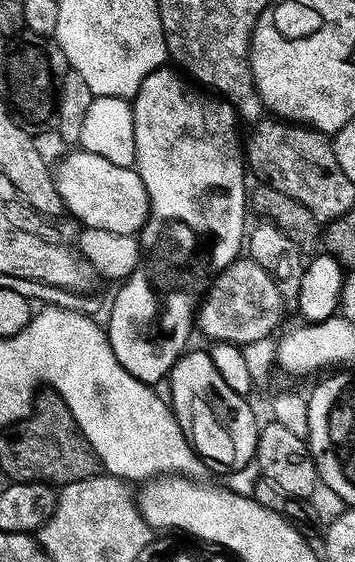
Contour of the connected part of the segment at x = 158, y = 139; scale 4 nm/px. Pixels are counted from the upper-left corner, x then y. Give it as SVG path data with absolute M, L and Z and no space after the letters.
M160 67L146 76L132 99L136 149L134 169L140 174L148 197L148 220L138 235L147 262L146 269L134 271L119 283L120 291L112 298L112 311L106 321L108 343L114 356L118 356L118 364L122 364L130 376L149 384L163 383L171 375L181 354L189 349L188 337L192 330L194 334L194 315L198 306L195 301L192 303L192 294L188 290L156 290L155 284L148 282L148 274L152 278L160 278L171 268L172 262L192 262L196 258L198 273L204 274L209 270L209 275L215 276L241 257L246 242L246 158L242 153L242 130L240 134L236 127L236 109L224 99L194 90L189 81L169 68Z

